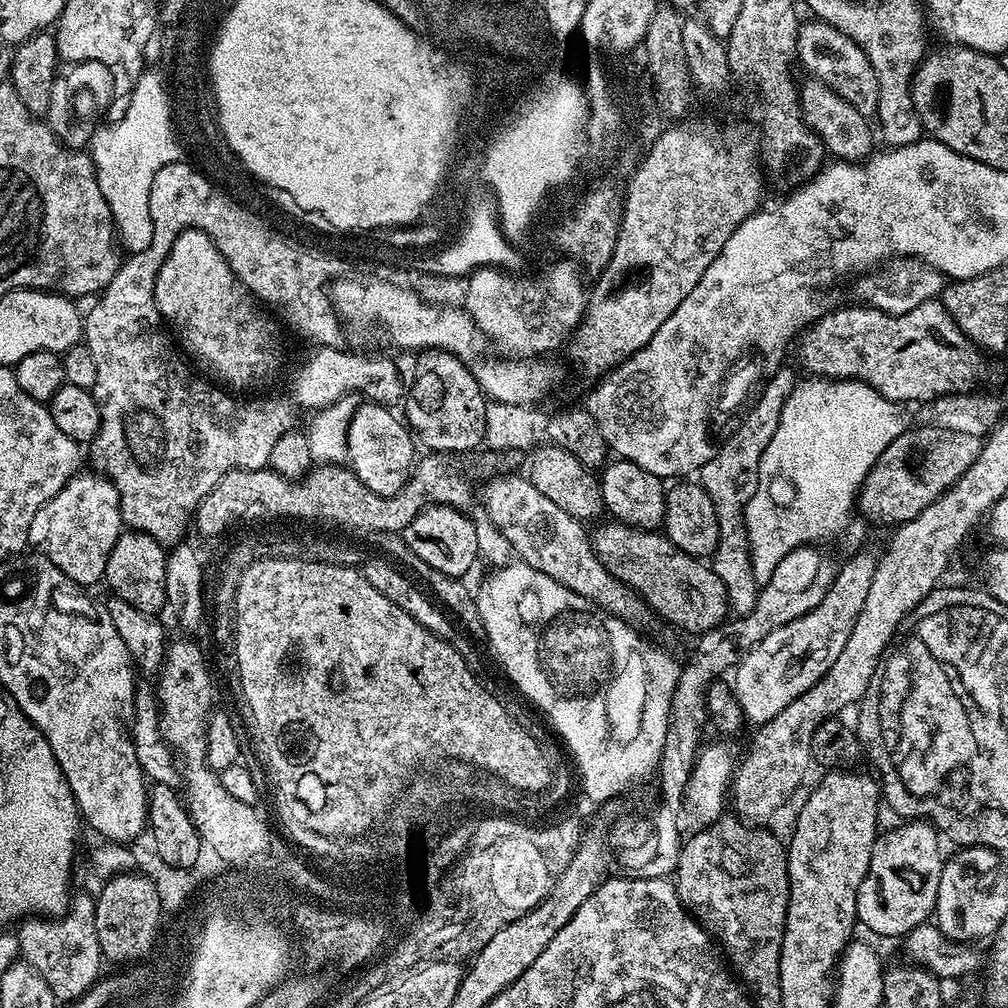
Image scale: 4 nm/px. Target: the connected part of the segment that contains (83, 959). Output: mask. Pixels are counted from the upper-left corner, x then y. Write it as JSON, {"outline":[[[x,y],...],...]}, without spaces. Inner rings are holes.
{"outline":[[[80,892],[71,897],[70,911],[67,914],[59,918],[28,918],[19,925],[20,956],[23,963],[38,970],[38,974],[46,978],[46,986],[54,990],[57,1001],[79,1000],[102,976],[100,943],[92,921],[95,915],[95,899]]]}

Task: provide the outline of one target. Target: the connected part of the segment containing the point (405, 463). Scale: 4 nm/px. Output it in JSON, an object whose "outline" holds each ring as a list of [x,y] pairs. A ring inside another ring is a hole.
{"outline":[[[364,402],[349,424],[347,463],[355,476],[379,496],[398,494],[418,460],[413,433],[407,423],[392,411],[391,407],[383,404]]]}

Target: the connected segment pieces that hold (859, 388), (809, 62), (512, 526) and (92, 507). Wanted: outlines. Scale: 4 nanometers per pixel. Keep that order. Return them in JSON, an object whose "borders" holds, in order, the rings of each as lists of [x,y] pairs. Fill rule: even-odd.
{"borders":[[[[812,378],[809,381],[808,388],[797,383],[784,399],[778,430],[770,438],[760,459],[760,481],[750,502],[744,507],[748,554],[752,558],[754,578],[760,586],[772,577],[780,561],[779,553],[812,546],[812,536],[820,536],[820,532],[828,532],[828,528],[832,528],[832,520],[836,521],[836,516],[840,516],[840,500],[844,500],[844,496],[858,496],[882,450],[896,444],[910,427],[910,421],[904,417],[900,409],[903,407],[897,401],[887,400],[861,380]],[[769,532],[778,538],[779,553],[768,551]]],[[[818,18],[809,21],[803,21],[797,32],[796,48],[799,63],[802,62],[809,75],[830,87],[864,117],[873,117],[879,104],[878,82],[865,52],[836,27]]],[[[523,475],[495,476],[484,488],[484,508],[493,526],[500,531],[501,538],[520,555],[517,557],[523,563],[534,570],[542,570],[542,574],[554,578],[554,582],[591,600],[611,616],[617,616],[630,625],[641,626],[654,620],[653,613],[640,595],[602,566],[589,537],[580,536],[581,521],[566,514],[562,506],[554,506],[554,502],[550,502],[546,494],[534,490],[532,483]]],[[[81,470],[68,479],[66,486],[62,486],[62,490],[58,490],[58,494],[38,510],[38,514],[34,514],[28,543],[53,564],[49,565],[61,577],[69,576],[76,584],[99,585],[104,579],[110,550],[121,531],[118,490],[107,476]]]]}

